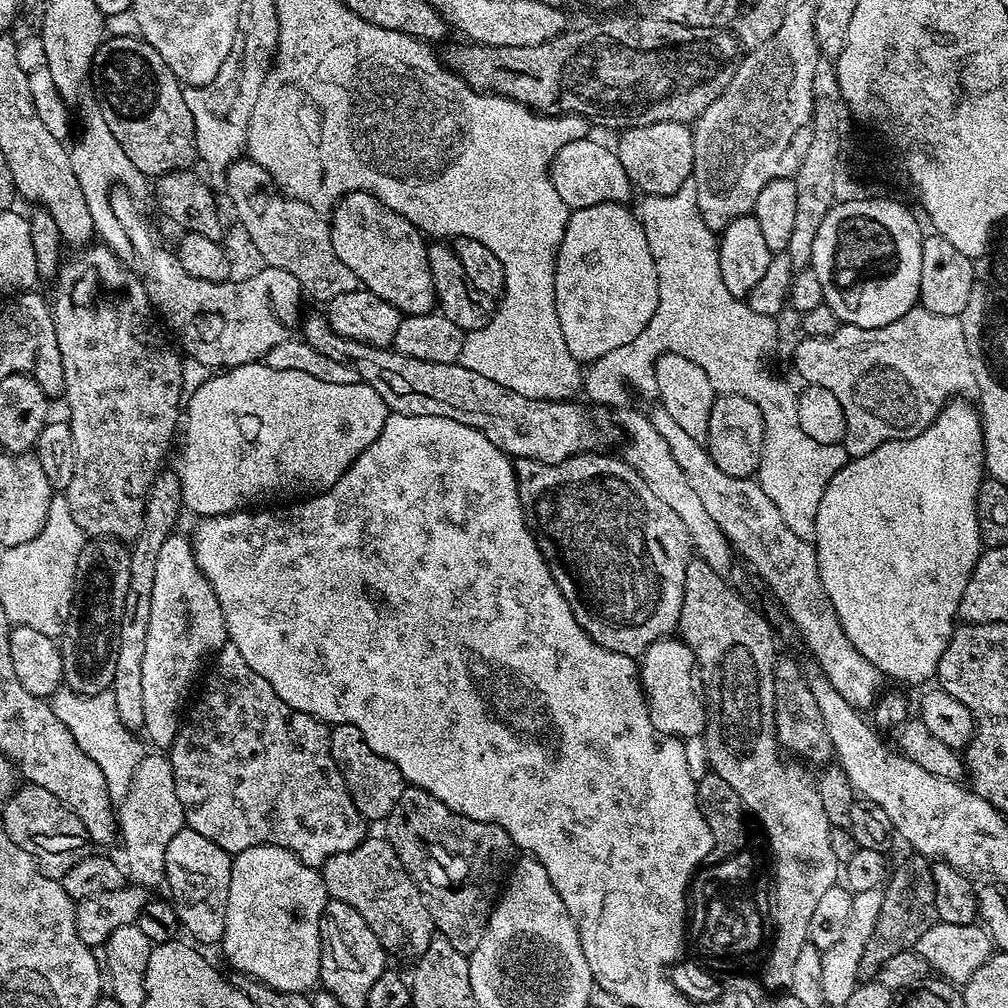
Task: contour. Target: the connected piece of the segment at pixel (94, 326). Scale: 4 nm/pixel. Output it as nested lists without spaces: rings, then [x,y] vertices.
[[[96,242],[87,250],[63,261],[59,272],[56,273],[52,296],[50,295],[50,307],[54,318],[54,330],[58,334],[58,350],[62,354],[62,366],[64,367],[64,390],[63,399],[68,399],[68,413],[66,419],[72,425],[74,434],[74,446],[76,447],[76,465],[74,466],[74,478],[70,478],[70,486],[66,490],[70,514],[74,514],[74,522],[83,530],[88,538],[107,538],[109,540],[122,540],[134,542],[142,530],[144,521],[144,500],[148,497],[150,486],[154,482],[156,473],[161,471],[164,455],[172,444],[172,431],[177,428],[182,420],[183,390],[183,364],[181,353],[171,344],[168,345],[169,337],[162,333],[158,323],[157,313],[154,311],[151,301],[148,300],[147,290],[141,277],[128,269],[129,265],[112,252],[111,248],[103,242]]]

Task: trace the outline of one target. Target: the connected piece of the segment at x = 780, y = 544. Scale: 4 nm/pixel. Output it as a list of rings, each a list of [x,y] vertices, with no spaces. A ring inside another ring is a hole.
[[[659,406],[653,408],[650,415],[654,422],[654,430],[658,430],[658,434],[662,434],[662,438],[666,438],[666,444],[670,446],[674,460],[678,462],[678,466],[682,466],[682,474],[686,474],[686,478],[690,478],[690,486],[694,486],[694,490],[698,493],[702,506],[706,506],[710,518],[714,518],[714,522],[718,522],[728,543],[739,555],[741,552],[752,563],[753,570],[772,587],[772,592],[780,599],[785,614],[796,623],[801,638],[804,639],[809,650],[816,655],[816,660],[820,663],[819,671],[828,679],[830,686],[834,686],[834,690],[838,690],[838,694],[842,694],[842,698],[846,698],[846,702],[850,702],[852,708],[871,709],[877,703],[882,692],[882,687],[880,688],[882,673],[874,666],[874,662],[862,658],[862,654],[858,654],[858,650],[854,650],[854,642],[850,642],[850,638],[846,638],[846,630],[842,630],[842,622],[838,622],[838,614],[822,586],[815,547],[809,541],[798,538],[798,534],[794,534],[794,530],[790,530],[790,526],[786,526],[782,514],[778,514],[778,506],[774,506],[774,502],[770,502],[770,498],[766,498],[766,490],[762,490],[759,482],[752,478],[734,478],[730,474],[718,470],[718,466],[712,461],[712,455],[701,441],[690,438],[690,434],[686,434],[686,430],[682,430],[682,426],[678,426],[678,422],[674,422],[674,418],[670,418],[670,414],[666,414],[664,408]]]

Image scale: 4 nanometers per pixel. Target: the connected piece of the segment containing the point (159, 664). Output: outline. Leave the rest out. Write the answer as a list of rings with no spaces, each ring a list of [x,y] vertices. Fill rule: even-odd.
[[[180,535],[168,536],[166,542],[162,542],[162,550],[158,550],[154,598],[150,598],[150,626],[146,630],[146,655],[142,658],[142,710],[146,713],[142,732],[148,735],[147,743],[157,744],[160,750],[172,747],[182,723],[180,707],[196,675],[198,680],[206,661],[215,657],[223,644],[229,643],[222,606],[218,606],[214,590],[198,566],[191,539]]]

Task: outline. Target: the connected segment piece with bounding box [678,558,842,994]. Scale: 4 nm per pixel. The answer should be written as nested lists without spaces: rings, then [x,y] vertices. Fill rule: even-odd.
[[[699,558],[689,560],[678,632],[700,663],[698,675],[704,681],[704,695],[708,702],[708,722],[704,725],[702,735],[706,742],[709,769],[716,772],[718,778],[726,778],[745,809],[760,819],[760,824],[768,835],[768,844],[772,847],[774,935],[772,949],[768,951],[768,958],[759,969],[761,972],[758,972],[758,979],[769,992],[780,994],[790,989],[798,954],[802,951],[802,946],[809,943],[808,931],[814,906],[818,906],[818,901],[822,899],[822,894],[826,894],[826,890],[837,887],[842,865],[834,858],[834,849],[830,846],[833,827],[822,808],[813,773],[808,773],[809,769],[803,763],[785,755],[776,741],[773,712],[774,666],[778,649],[776,640],[772,637],[772,628],[764,621],[763,614],[755,612],[724,580],[727,579],[715,572],[706,561]]]

